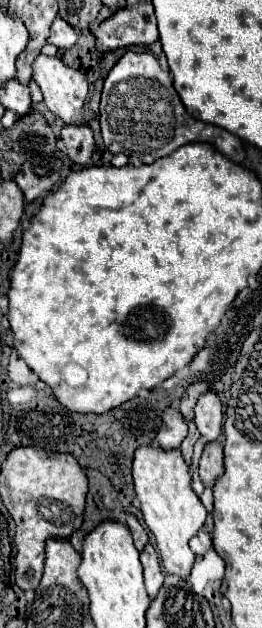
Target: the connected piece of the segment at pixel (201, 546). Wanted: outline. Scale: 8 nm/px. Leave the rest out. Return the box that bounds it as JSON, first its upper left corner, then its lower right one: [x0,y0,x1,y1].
[190,530,212,556]

